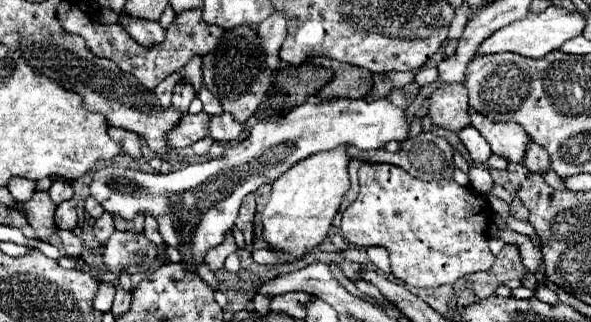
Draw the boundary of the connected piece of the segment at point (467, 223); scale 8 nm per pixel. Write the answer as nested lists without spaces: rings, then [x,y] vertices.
[[[363,163],[359,167],[359,195],[343,211],[341,233],[343,237],[357,247],[385,247],[389,251],[391,273],[413,287],[437,287],[445,283],[455,283],[463,275],[491,269],[495,255],[487,247],[489,233],[489,203],[483,195],[471,187],[461,187],[451,179],[423,183],[411,177],[405,169],[389,163]]]

